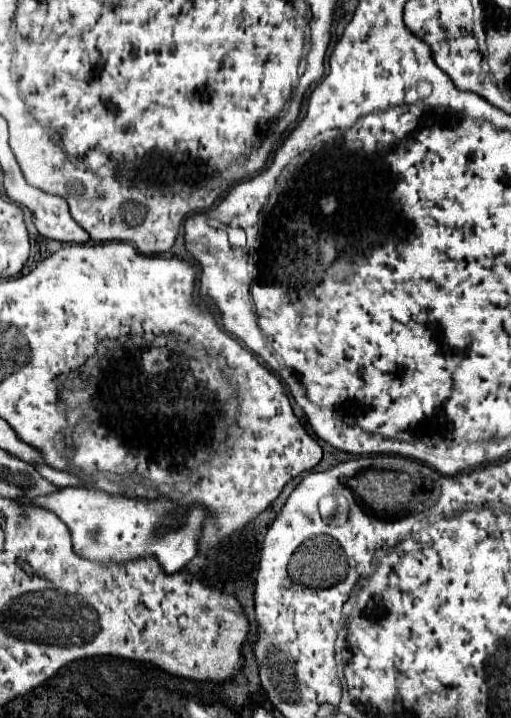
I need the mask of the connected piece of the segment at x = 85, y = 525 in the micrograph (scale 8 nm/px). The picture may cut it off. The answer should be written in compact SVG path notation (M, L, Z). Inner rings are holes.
M62 487L56 493L42 495L36 499L22 497L18 499L20 505L26 507L44 507L58 515L70 535L72 535L72 547L74 553L88 559L88 561L102 561L102 563L128 563L134 559L154 557L164 573L172 575L186 567L186 563L196 555L196 545L200 539L200 525L206 517L204 509L194 505L188 513L188 519L184 521L184 527L178 527L162 537L156 537L156 525L164 521L164 515L168 515L168 509L174 509L174 505L168 499L128 499L124 495L108 495L104 491L96 489L84 489L84 487Z

